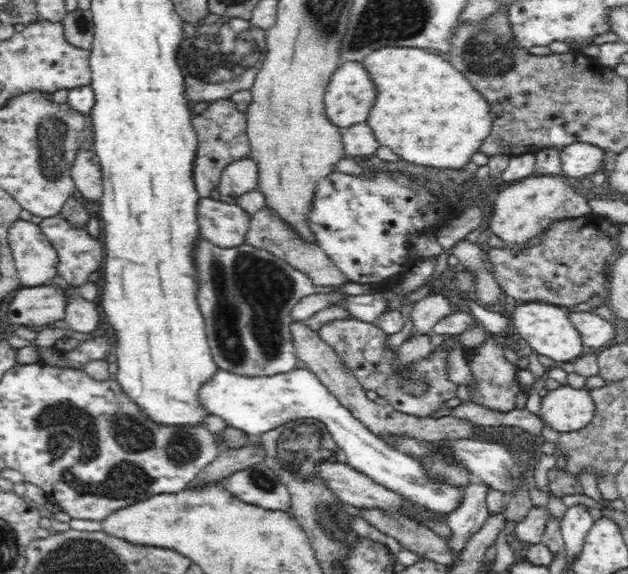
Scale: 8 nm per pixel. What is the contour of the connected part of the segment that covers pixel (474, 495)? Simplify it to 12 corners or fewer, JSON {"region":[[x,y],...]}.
{"region":[[472,479],[461,504],[447,515],[449,547],[461,552],[491,515],[490,486]]}

